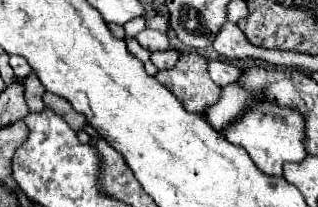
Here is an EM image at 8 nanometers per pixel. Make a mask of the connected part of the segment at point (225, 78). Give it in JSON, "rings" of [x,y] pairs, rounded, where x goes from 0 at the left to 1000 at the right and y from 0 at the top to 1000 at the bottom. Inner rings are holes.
{"rings":[[[660,295],[654,304],[654,343],[660,343],[660,372],[679,411],[730,411],[730,401],[755,401],[755,333],[730,304],[704,304],[704,295]]]}

